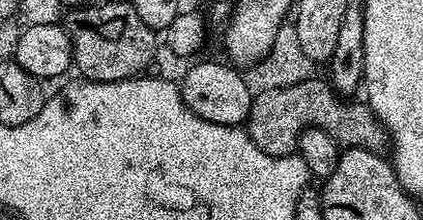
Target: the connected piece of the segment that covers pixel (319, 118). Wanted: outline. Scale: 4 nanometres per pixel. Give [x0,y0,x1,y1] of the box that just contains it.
[245,77,387,157]

